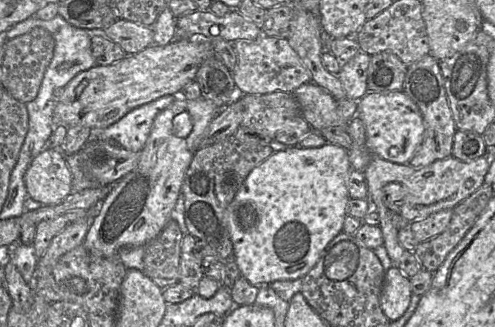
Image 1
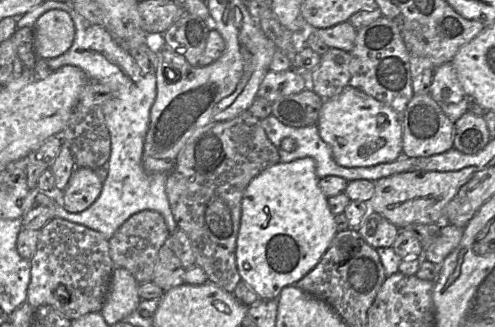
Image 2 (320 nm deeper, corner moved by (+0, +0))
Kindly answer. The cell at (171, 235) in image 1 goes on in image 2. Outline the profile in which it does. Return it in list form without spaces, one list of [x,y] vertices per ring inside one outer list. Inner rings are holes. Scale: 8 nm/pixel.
[[[142,210],[131,215],[108,240],[114,267],[128,270],[138,283],[153,281],[159,250],[170,234],[163,215],[157,211]]]

